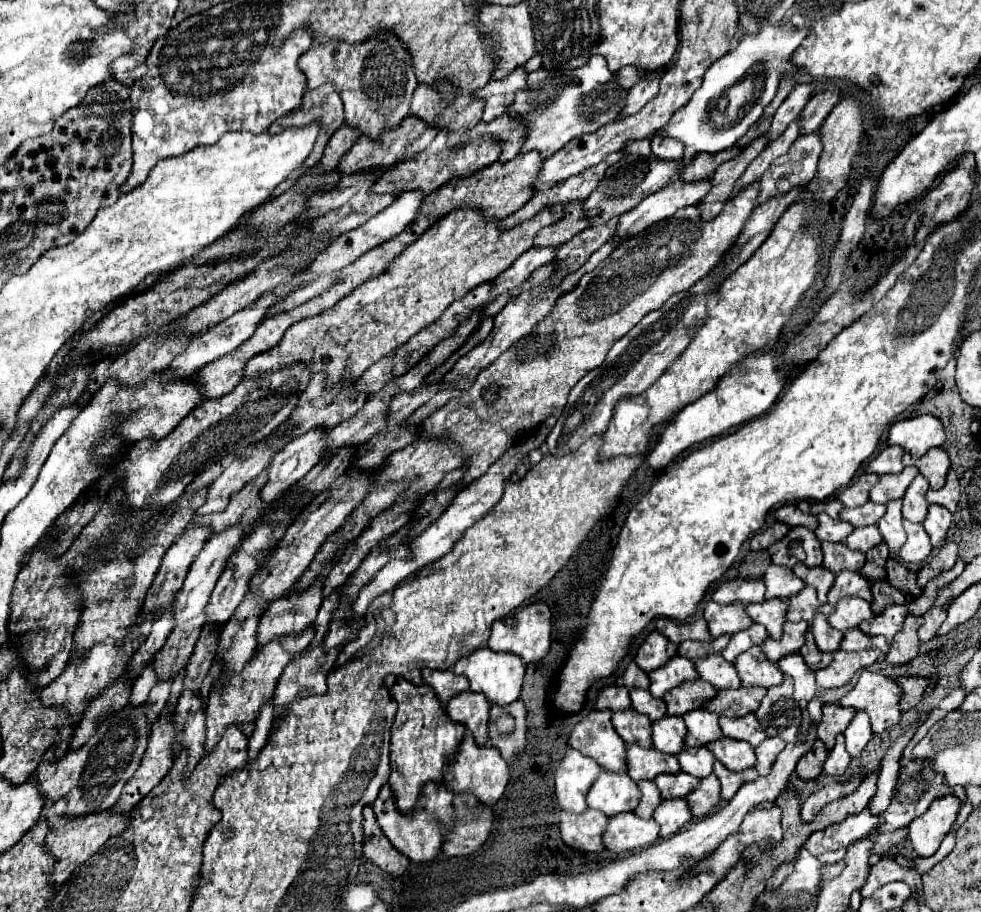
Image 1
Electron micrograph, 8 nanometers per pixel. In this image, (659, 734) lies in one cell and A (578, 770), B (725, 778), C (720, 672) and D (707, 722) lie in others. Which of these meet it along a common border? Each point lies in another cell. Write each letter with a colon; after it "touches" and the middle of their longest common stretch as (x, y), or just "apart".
A: apart
B: apart
C: apart
D: touches (686, 731)

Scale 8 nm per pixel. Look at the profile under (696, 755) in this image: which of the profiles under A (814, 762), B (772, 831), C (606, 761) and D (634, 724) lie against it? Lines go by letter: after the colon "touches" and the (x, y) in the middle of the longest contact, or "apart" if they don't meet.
A: apart
B: apart
C: apart
D: apart

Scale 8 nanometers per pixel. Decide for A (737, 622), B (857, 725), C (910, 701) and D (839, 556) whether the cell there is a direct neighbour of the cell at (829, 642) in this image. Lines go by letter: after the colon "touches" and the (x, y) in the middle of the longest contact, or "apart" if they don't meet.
A: apart
B: apart
C: apart
D: apart

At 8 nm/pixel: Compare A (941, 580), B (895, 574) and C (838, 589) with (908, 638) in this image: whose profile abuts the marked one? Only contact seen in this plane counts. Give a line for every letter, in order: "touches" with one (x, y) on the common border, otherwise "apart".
A: touches (915, 615)
B: apart
C: apart

